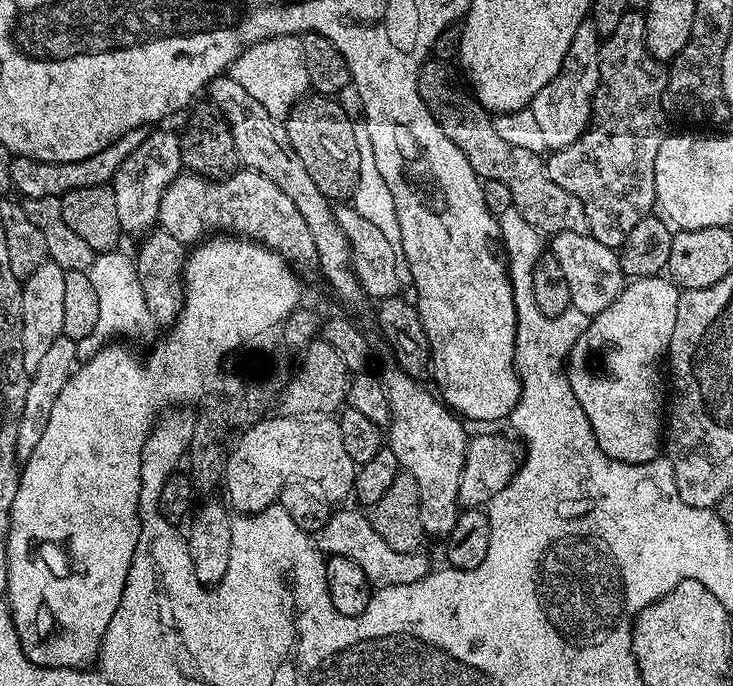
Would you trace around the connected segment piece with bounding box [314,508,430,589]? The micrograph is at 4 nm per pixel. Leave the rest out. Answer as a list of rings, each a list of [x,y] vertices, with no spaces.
[[[352,508],[333,511],[332,517],[314,534],[316,547],[324,553],[325,557],[341,556],[350,558],[350,562],[358,562],[362,566],[362,574],[371,582],[373,589],[386,586],[404,586],[406,582],[418,582],[427,576],[430,571],[428,560],[423,551],[403,552],[394,550],[374,530],[371,519]]]

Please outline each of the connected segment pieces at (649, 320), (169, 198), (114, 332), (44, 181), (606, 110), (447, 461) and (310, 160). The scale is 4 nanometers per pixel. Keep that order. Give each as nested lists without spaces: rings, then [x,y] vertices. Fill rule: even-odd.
[[[663,275],[647,276],[625,283],[618,298],[614,298],[606,310],[589,319],[582,338],[578,338],[570,350],[566,371],[574,398],[578,398],[586,414],[598,446],[611,460],[645,464],[661,455],[662,437],[666,432],[666,380],[660,377],[660,364],[662,368],[670,334],[674,334],[680,294],[681,289]]]
[[[241,167],[222,180],[211,180],[209,176],[199,174],[176,176],[166,194],[162,194],[158,224],[163,232],[178,238],[178,242],[185,246],[195,246],[209,234],[223,230],[264,244],[287,260],[293,269],[315,269],[319,265],[314,237],[310,235],[298,206],[294,206],[290,197],[282,194],[282,190],[278,190],[270,178],[253,172],[251,168]]]
[[[113,250],[97,254],[87,270],[91,285],[98,294],[99,315],[93,333],[78,341],[79,351],[85,357],[95,354],[99,348],[103,348],[113,338],[140,340],[154,324],[154,317],[150,314],[146,306],[146,298],[142,294],[142,282],[138,282],[136,261],[129,253],[127,256],[126,253],[120,251]]]
[[[134,128],[125,136],[118,138],[110,146],[98,150],[98,154],[90,154],[90,158],[82,158],[78,162],[42,162],[32,156],[13,155],[10,166],[12,188],[20,191],[24,200],[30,198],[50,198],[51,196],[64,196],[70,190],[82,190],[82,186],[98,186],[108,184],[115,176],[118,166],[142,146],[142,142],[149,134],[148,128]]]
[[[630,10],[622,14],[618,30],[603,37],[600,45],[600,81],[592,100],[592,119],[573,144],[557,148],[549,155],[552,157],[547,157],[548,177],[582,202],[582,210],[586,210],[588,235],[607,248],[619,250],[630,230],[634,230],[634,226],[638,226],[638,222],[642,222],[642,218],[649,216],[657,207],[654,161],[658,159],[658,146],[662,146],[666,135],[663,130],[666,113],[660,99],[667,81],[665,65],[648,52],[644,37],[644,12]]]
[[[398,366],[391,367],[382,372],[392,414],[386,426],[386,444],[394,450],[401,469],[418,482],[425,537],[447,538],[458,515],[458,484],[466,462],[470,432],[464,429],[465,421],[435,391],[427,392],[417,377],[407,376]]]
[[[308,94],[296,101],[292,111],[283,121],[288,131],[290,142],[302,158],[310,178],[314,178],[314,186],[329,200],[344,202],[351,197],[358,182],[360,173],[360,155],[358,142],[354,142],[354,120],[348,117],[348,112],[339,104],[339,99]]]

